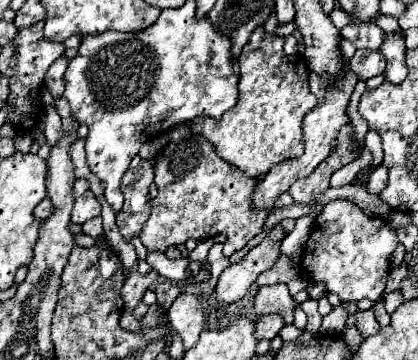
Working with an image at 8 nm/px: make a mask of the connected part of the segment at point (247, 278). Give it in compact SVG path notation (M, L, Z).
M274 227L240 263L230 265L218 279L216 297L222 303L240 301L260 273L272 269L280 257L280 243L286 237L282 227Z

